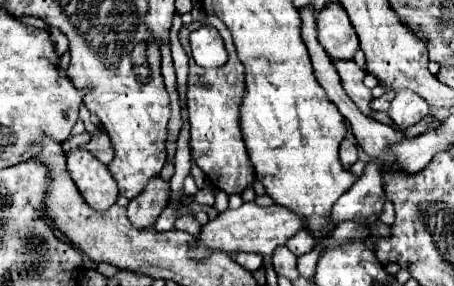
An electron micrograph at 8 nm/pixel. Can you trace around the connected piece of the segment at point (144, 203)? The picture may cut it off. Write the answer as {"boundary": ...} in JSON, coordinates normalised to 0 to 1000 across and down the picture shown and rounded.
{"boundary":[[[335,622],[317,671],[286,699],[282,713],[282,769],[295,797],[335,797],[357,734],[370,720],[370,636],[357,622]]]}

